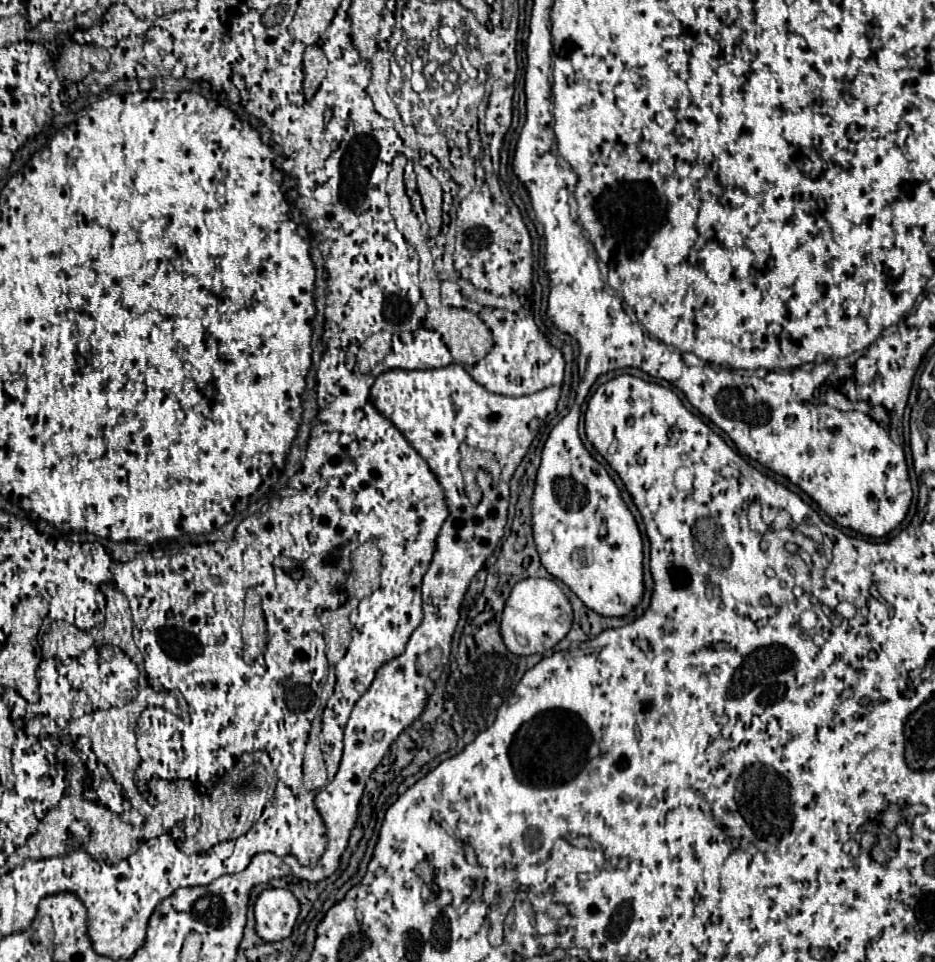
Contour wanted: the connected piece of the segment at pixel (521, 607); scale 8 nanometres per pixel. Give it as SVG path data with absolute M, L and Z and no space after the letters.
M529 577L519 581L501 615L501 637L505 647L515 655L535 655L553 649L567 633L571 621L571 607L561 587L551 579Z

